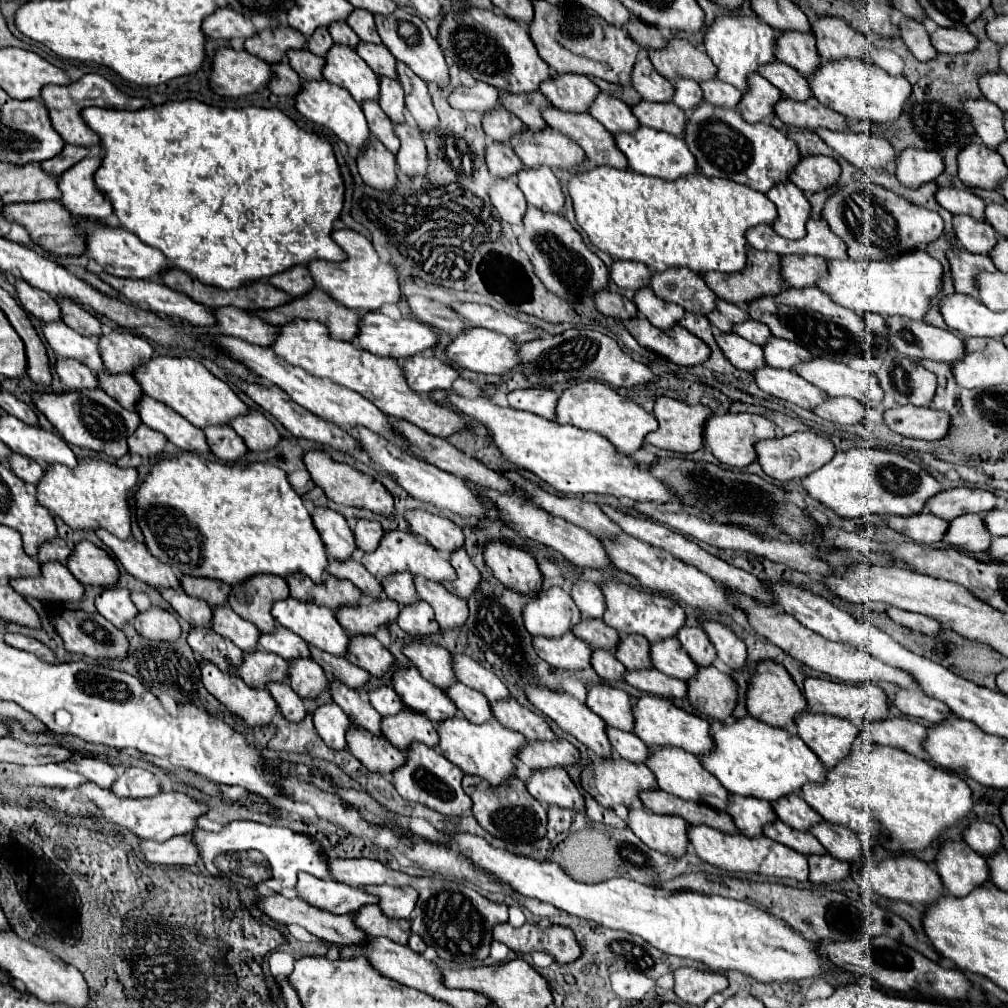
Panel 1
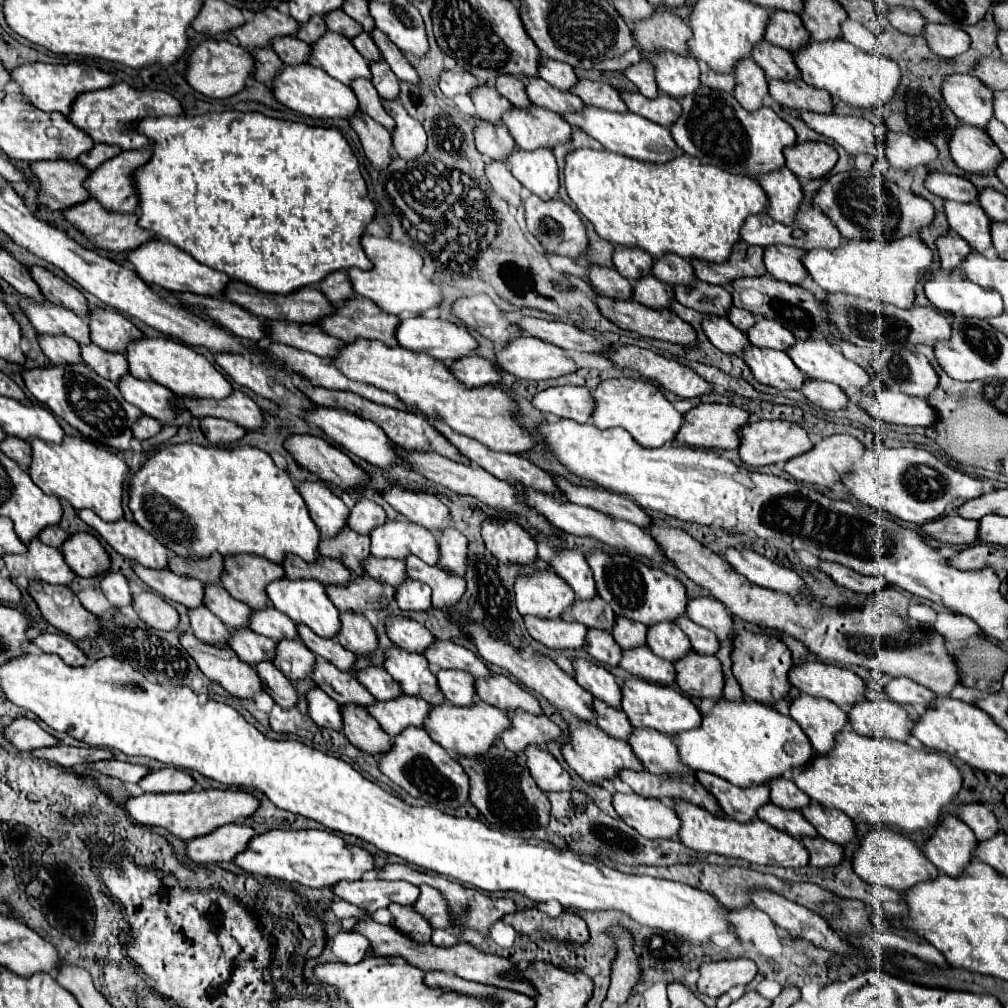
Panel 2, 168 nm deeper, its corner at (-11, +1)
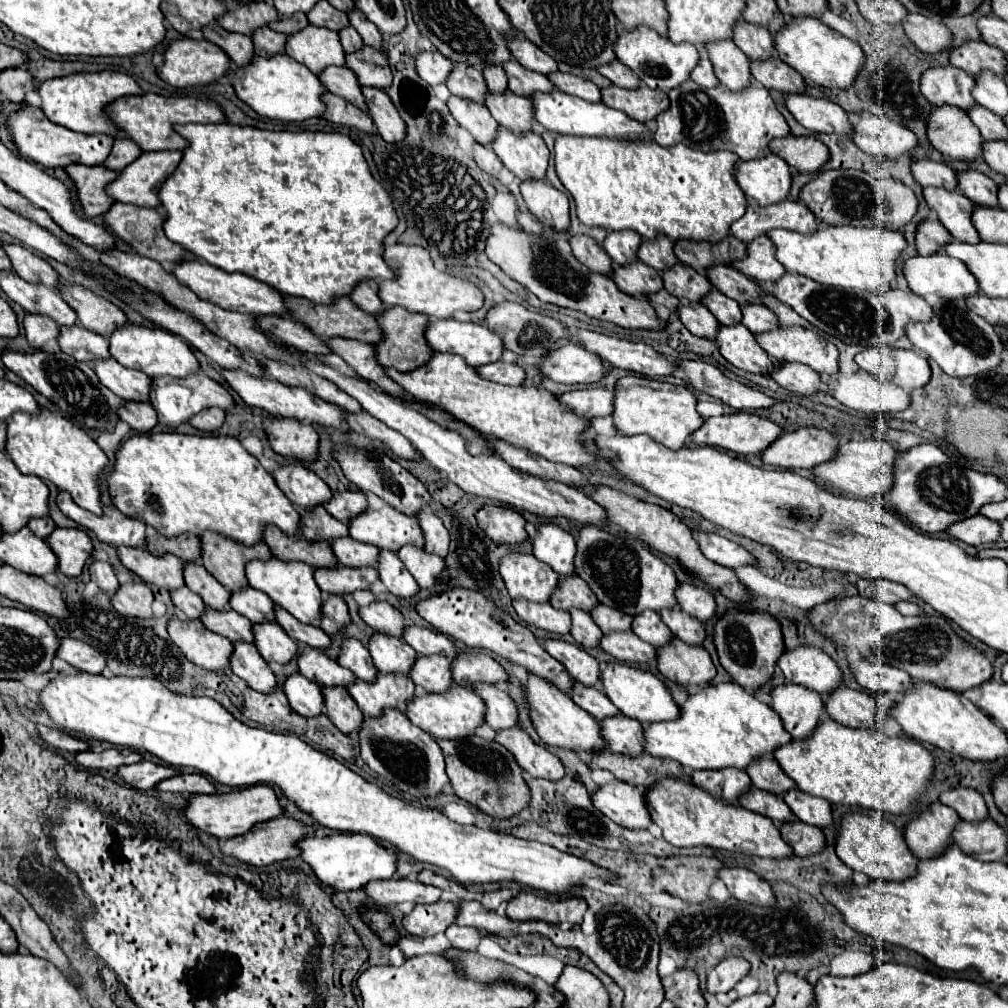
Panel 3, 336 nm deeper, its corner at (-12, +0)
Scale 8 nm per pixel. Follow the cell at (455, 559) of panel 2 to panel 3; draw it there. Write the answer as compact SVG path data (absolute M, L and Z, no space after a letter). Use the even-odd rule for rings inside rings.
M420 509L420 513L416 515L422 533L424 533L424 547L428 553L446 557L448 553L448 545L450 545L450 535L446 531L446 527L442 525L442 521L430 513L428 509Z

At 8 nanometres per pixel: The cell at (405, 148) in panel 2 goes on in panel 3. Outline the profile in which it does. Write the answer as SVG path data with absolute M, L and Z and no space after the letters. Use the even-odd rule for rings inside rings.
M362 87L362 95L368 105L368 115L374 121L376 131L386 143L396 143L406 137L406 125L392 105L390 97L376 87Z

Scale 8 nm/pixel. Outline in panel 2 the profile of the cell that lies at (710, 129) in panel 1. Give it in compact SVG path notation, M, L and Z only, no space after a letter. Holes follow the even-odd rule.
M701 86L697 92L681 98L681 106L683 114L671 126L671 134L675 142L689 156L701 160L701 164L713 164L727 172L759 178L773 170L781 170L781 166L785 166L783 150L797 142L795 130L771 108L763 106L757 112L747 112L729 92Z

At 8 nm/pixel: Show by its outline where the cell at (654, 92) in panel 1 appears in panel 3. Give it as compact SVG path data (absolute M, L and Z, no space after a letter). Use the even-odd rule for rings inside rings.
M614 61L614 63L610 63L610 65L600 65L600 67L598 67L598 73L604 75L606 79L610 79L612 85L618 85L618 87L636 89L636 87L642 85L640 79L638 79L630 69L626 69L626 65L622 65L622 63L618 63L618 61Z

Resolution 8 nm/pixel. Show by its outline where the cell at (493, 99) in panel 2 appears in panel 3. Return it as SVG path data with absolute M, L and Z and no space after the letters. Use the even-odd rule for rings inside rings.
M458 63L450 71L450 77L446 79L446 87L450 89L452 95L464 97L476 103L482 103L488 91L480 69L474 69L472 65L458 65Z

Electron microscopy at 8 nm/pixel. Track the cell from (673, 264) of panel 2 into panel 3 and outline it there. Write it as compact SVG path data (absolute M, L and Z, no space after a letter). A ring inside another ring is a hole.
M654 237L654 241L642 241L638 247L638 259L658 271L666 271L676 263L674 243L668 237Z

